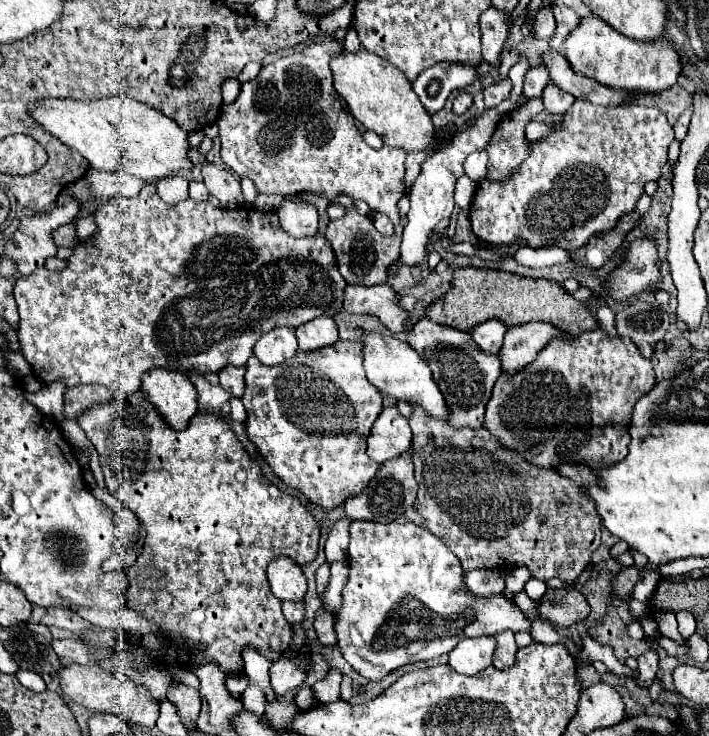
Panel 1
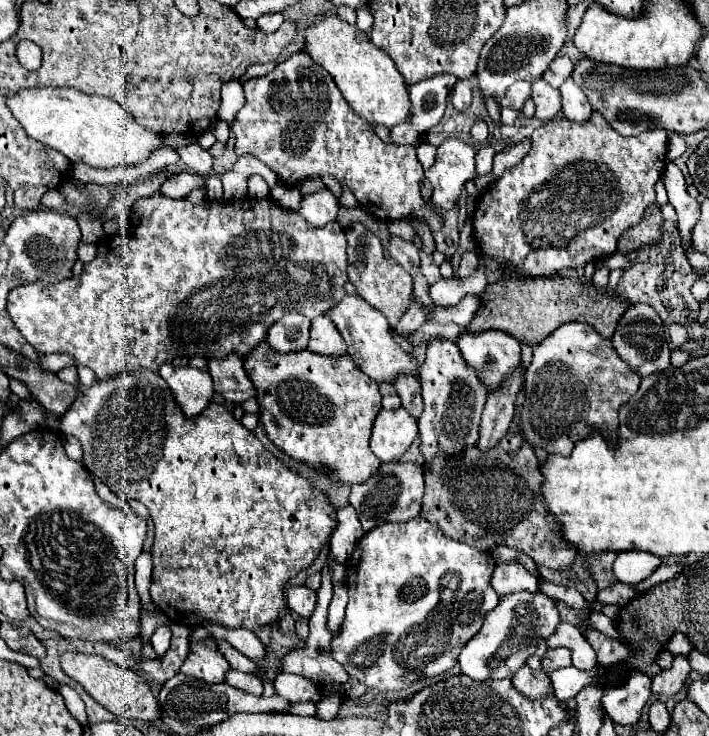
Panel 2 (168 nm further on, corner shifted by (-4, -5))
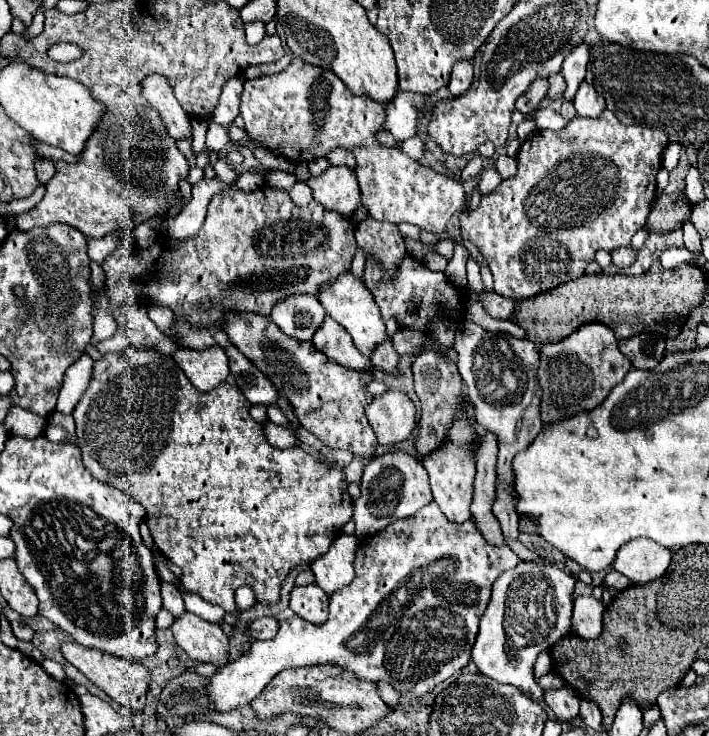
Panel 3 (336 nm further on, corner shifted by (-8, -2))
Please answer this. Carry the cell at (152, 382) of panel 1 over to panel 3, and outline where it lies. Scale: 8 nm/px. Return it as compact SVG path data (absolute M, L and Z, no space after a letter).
M214 346L206 352L184 348L178 350L172 358L198 392L210 392L230 374L228 358L220 346Z

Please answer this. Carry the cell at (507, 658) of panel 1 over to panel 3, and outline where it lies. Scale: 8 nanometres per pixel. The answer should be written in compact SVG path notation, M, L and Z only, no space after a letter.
M560 688L560 690L546 690L544 692L544 702L562 720L572 720L572 716L578 714L580 698L574 692L570 692L568 688Z

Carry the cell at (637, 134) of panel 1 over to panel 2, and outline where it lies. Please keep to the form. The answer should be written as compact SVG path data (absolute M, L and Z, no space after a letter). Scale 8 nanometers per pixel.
M594 111L590 121L580 125L580 123L574 123L574 121L568 121L568 119L556 119L556 121L550 121L550 123L544 123L542 127L538 127L534 133L532 133L532 147L530 151L526 153L526 157L510 167L508 171L504 171L502 179L494 181L486 191L480 193L478 201L476 201L476 211L474 211L474 239L476 239L476 245L480 245L480 251L482 255L486 257L492 257L496 259L506 271L508 275L506 277L518 277L518 279L534 279L534 277L552 277L556 275L558 271L562 269L570 269L570 267L578 267L578 265L586 265L590 261L600 261L604 257L610 257L618 245L618 237L630 229L632 225L638 225L638 221L642 219L644 211L648 205L652 205L656 201L656 195L654 195L654 183L662 177L664 173L664 161L666 161L666 143L668 143L668 135L664 129L654 129L654 131L646 131L646 133L640 133L636 137L622 137L618 135L610 123L598 113Z

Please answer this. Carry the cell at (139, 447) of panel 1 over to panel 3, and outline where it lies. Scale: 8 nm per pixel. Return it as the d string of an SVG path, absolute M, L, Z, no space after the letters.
M124 348L122 352L102 356L102 360L94 364L90 388L86 390L86 394L82 396L82 400L78 402L78 406L72 412L74 422L76 422L76 438L78 438L76 444L82 450L84 466L98 480L122 490L124 494L130 494L136 502L140 502L146 508L148 528L150 528L150 534L154 538L154 544L166 556L166 560L170 560L172 564L176 564L182 570L182 576L178 580L180 580L184 590L200 596L206 602L222 606L228 614L234 614L234 616L242 614L236 608L236 600L234 600L234 592L240 586L250 586L254 590L256 604L266 604L266 606L278 604L280 602L280 588L282 588L286 574L294 566L298 566L302 562L314 562L318 556L326 554L330 542L338 536L340 528L352 518L352 498L346 492L348 484L344 480L342 470L332 468L332 466L316 460L314 456L306 454L298 446L292 446L286 450L272 448L264 440L262 426L258 422L250 420L248 408L250 408L250 402L246 402L246 398L242 398L242 394L238 394L236 386L230 386L224 382L218 388L202 394L202 392L194 390L194 386L188 382L188 378L182 374L182 370L178 370L178 366L174 364L174 360L170 356L162 356L162 354L152 352L152 350Z

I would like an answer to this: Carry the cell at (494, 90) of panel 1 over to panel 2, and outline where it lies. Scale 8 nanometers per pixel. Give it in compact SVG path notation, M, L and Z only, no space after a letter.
M518 81L518 83L514 83L514 85L506 91L506 95L504 95L504 99L502 99L502 107L510 107L510 109L514 109L514 111L522 111L524 103L526 103L530 97L532 97L532 83L530 83L530 81Z

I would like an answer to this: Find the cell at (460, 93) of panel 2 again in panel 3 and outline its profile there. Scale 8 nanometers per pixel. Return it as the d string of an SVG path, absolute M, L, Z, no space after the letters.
M458 62L458 66L454 66L454 70L452 70L448 90L452 92L452 96L462 96L468 92L472 80L474 80L472 64L470 62Z

